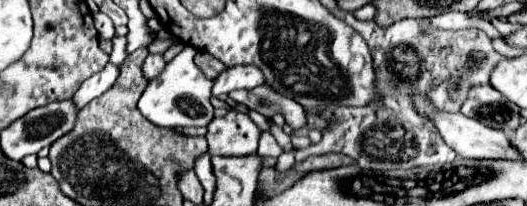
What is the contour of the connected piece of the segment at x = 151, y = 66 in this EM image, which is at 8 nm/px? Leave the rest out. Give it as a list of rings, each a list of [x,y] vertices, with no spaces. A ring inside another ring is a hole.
[[[159,53],[147,55],[147,59],[145,59],[145,63],[143,63],[143,75],[145,75],[147,79],[153,79],[157,73],[161,73],[163,67],[165,67],[163,55],[159,55]]]

